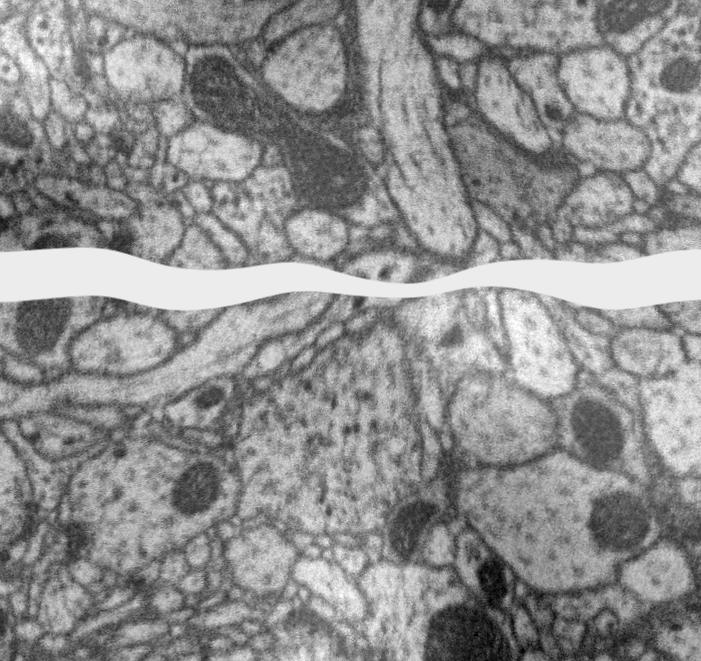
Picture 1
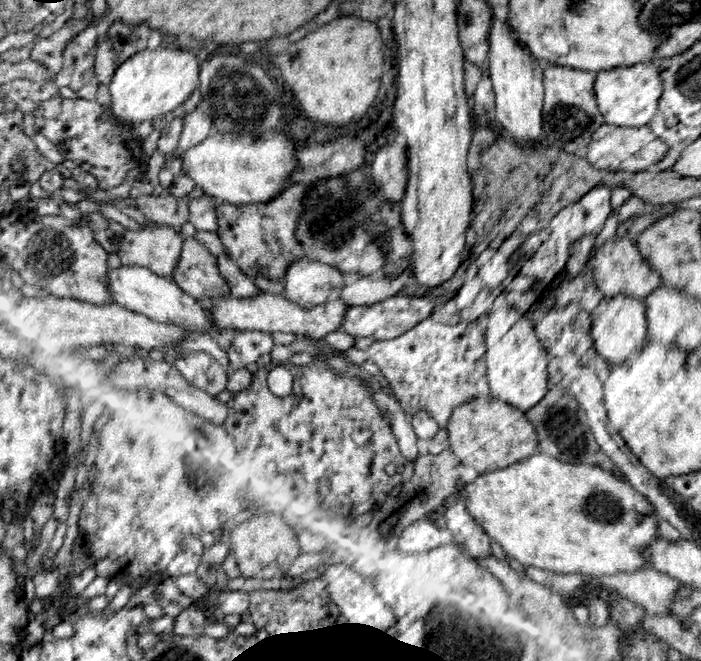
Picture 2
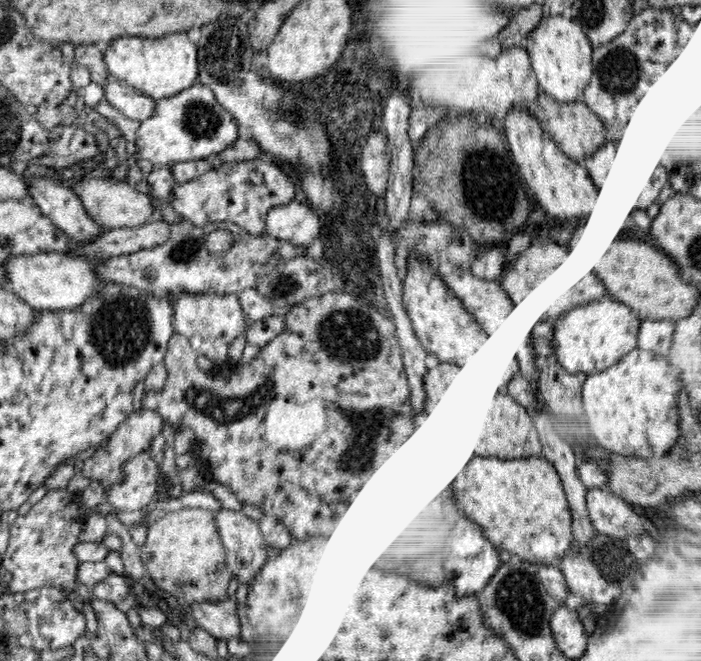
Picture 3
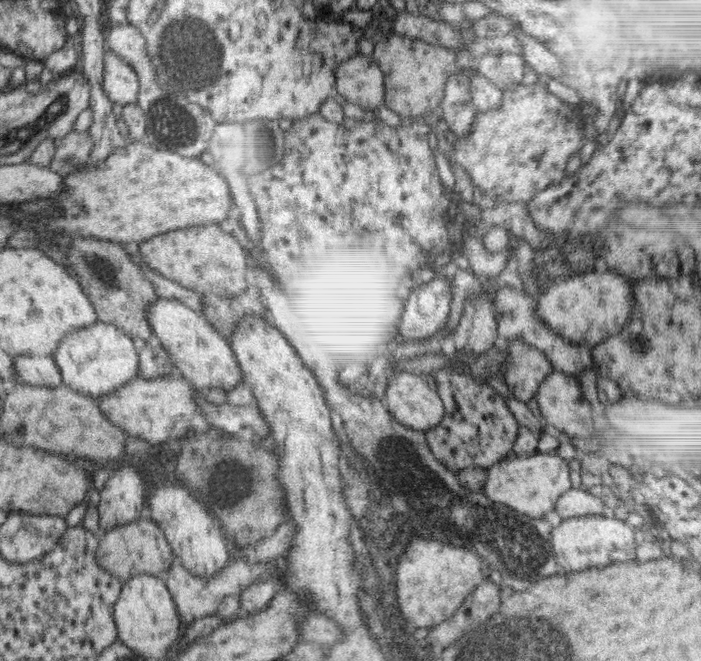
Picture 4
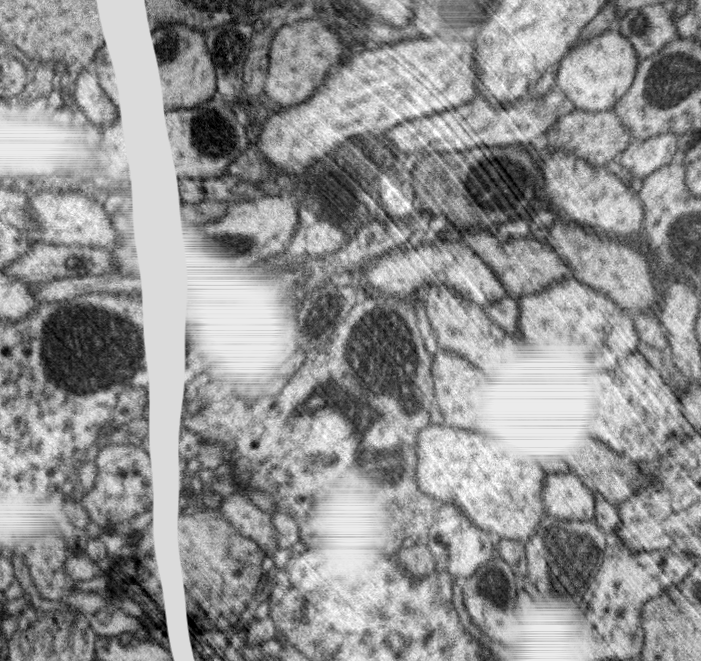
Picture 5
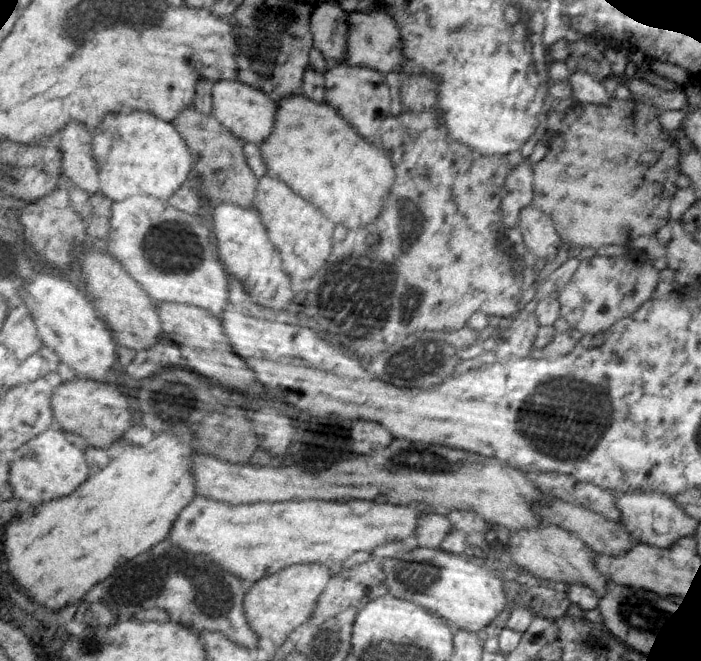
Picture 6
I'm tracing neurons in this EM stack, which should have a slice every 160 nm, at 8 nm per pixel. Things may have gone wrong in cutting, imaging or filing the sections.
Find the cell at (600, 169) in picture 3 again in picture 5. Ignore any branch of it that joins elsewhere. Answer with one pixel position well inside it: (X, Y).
(644, 158)

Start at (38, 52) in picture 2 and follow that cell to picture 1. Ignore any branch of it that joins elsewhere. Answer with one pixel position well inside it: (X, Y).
(11, 38)

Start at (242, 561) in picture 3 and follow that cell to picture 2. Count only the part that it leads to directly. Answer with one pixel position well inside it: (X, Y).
(355, 596)

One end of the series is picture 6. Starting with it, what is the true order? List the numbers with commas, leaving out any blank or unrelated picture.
6, 5, 3, 4, 1, 2

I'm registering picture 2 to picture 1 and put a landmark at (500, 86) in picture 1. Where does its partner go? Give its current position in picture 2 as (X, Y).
(522, 100)

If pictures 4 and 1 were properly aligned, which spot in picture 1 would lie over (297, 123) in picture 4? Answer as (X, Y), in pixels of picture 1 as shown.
(370, 545)

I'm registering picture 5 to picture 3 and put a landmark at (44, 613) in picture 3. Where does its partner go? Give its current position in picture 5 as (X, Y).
(68, 640)

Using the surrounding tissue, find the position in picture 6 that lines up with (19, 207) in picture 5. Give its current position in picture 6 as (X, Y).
(564, 574)

